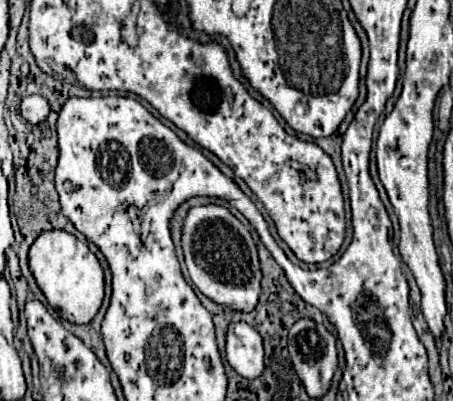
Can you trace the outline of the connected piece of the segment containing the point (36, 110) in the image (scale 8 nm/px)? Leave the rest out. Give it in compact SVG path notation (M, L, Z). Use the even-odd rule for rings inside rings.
M28 95L20 103L20 115L32 125L42 123L50 113L50 105L42 95Z

